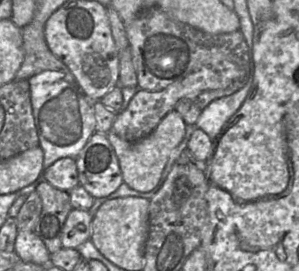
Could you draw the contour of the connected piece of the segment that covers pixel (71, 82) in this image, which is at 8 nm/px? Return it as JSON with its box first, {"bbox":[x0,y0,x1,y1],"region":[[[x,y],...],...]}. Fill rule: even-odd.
{"bbox":[28,70,95,169],"region":[[[46,70],[28,79],[33,117],[39,144],[44,152],[44,169],[61,158],[76,158],[95,133],[94,103],[70,73]]]}

